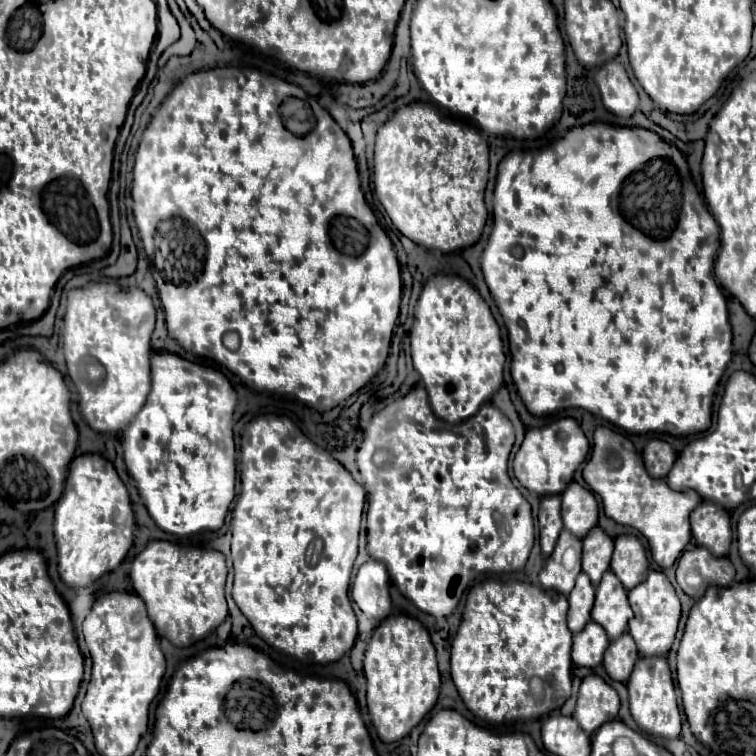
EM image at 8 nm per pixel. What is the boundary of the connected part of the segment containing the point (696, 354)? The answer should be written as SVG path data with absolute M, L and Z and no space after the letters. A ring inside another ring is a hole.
M600 121L592 125L572 127L566 131L564 137L545 149L526 151L526 153L524 151L508 153L498 165L498 179L496 179L492 201L494 201L494 225L480 259L482 273L504 317L504 323L508 329L508 341L510 341L510 355L512 355L512 367L510 367L512 379L528 411L536 417L542 417L542 415L554 413L556 409L582 407L626 429L628 433L660 431L670 435L692 435L692 433L706 431L710 427L716 385L732 357L732 329L728 321L726 299L712 273L714 257L720 247L720 231L714 217L708 213L704 199L700 197L700 193L692 183L690 169L682 151L676 145L666 143L654 131L648 131L642 127L614 127ZM612 203L618 203L620 215L630 225L612 209ZM516 247L522 249L522 257L514 255Z

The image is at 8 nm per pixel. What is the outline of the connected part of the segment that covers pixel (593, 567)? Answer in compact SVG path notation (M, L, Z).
M600 527L590 529L588 535L582 539L584 553L582 553L582 571L592 579L592 585L596 587L600 583L600 577L610 567L610 557L614 551L614 541L608 537Z

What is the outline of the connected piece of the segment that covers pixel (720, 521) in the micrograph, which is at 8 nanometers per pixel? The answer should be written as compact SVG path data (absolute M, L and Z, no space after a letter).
M702 501L690 513L692 535L698 545L708 547L708 551L716 557L726 557L730 543L732 543L732 529L730 529L730 515L724 507Z

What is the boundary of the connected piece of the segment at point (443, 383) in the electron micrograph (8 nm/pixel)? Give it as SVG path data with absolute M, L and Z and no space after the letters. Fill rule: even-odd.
M436 273L424 283L414 311L410 351L414 369L420 373L426 385L432 411L436 413L436 417L448 423L460 423L464 421L464 417L472 417L472 413L476 413L476 409L480 409L480 405L484 405L502 387L502 369L506 355L502 349L500 327L482 295L466 279L458 275Z

